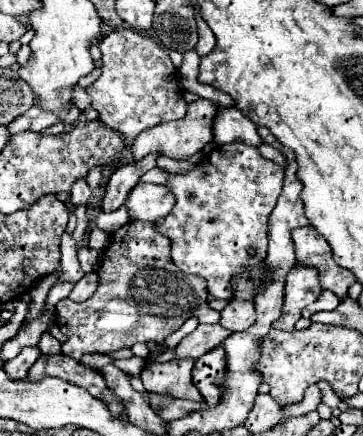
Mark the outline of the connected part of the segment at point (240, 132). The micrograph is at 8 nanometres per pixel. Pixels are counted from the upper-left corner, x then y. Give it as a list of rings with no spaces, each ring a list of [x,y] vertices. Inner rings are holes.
[[[218,107],[214,117],[214,145],[228,145],[234,141],[254,147],[262,143],[256,125],[244,117],[238,107]]]

